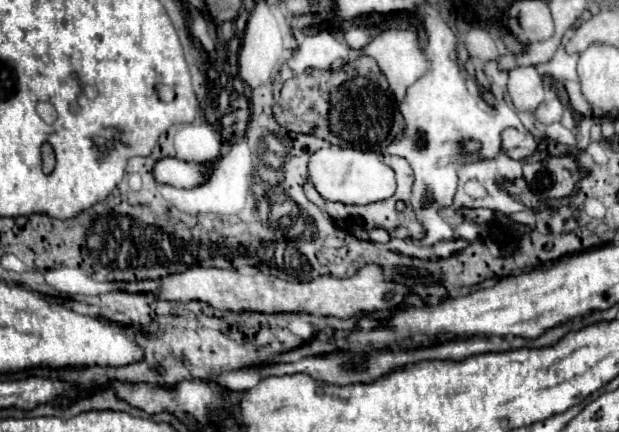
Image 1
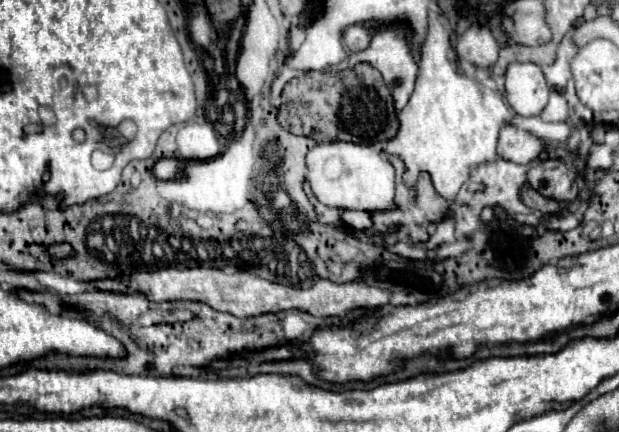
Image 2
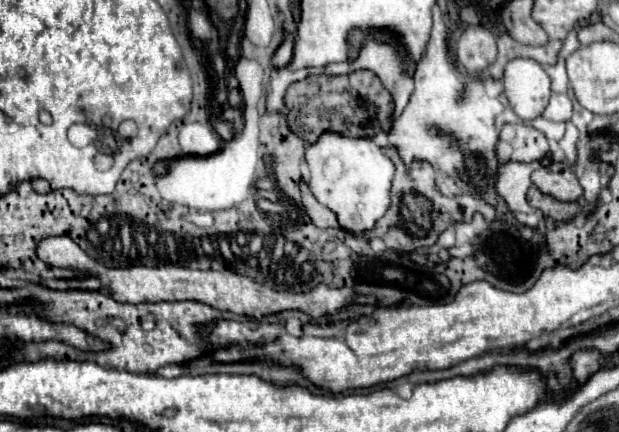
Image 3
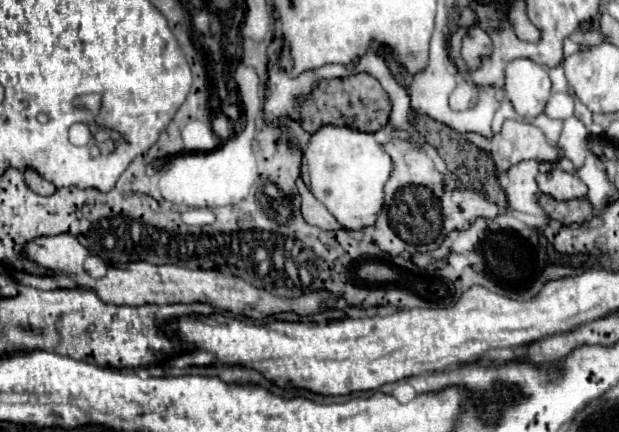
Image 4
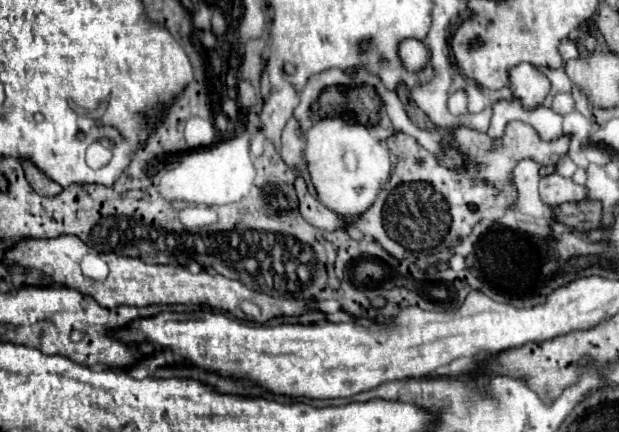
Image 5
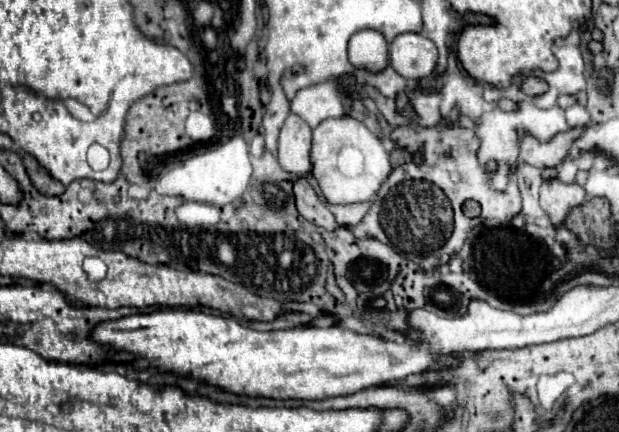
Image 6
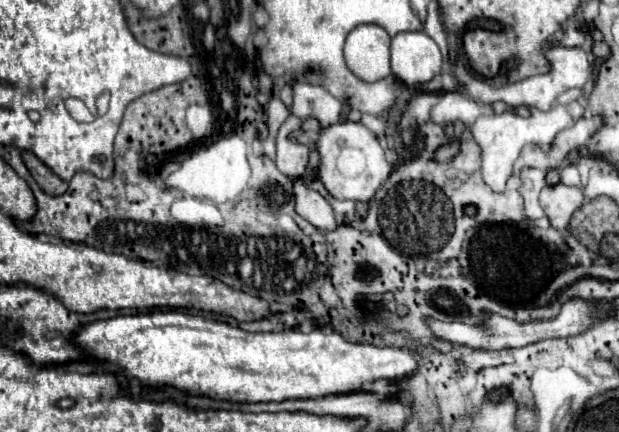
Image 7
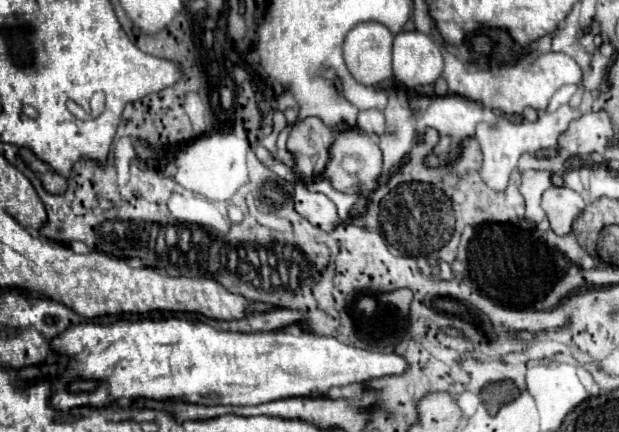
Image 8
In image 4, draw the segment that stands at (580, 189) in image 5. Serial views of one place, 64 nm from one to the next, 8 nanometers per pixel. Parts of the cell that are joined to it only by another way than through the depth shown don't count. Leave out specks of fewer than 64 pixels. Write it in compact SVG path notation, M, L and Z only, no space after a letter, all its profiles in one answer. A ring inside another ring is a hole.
M552 168L548 174L538 174L536 182L542 194L564 202L584 198L588 190L586 184L576 174L566 174L560 168Z

